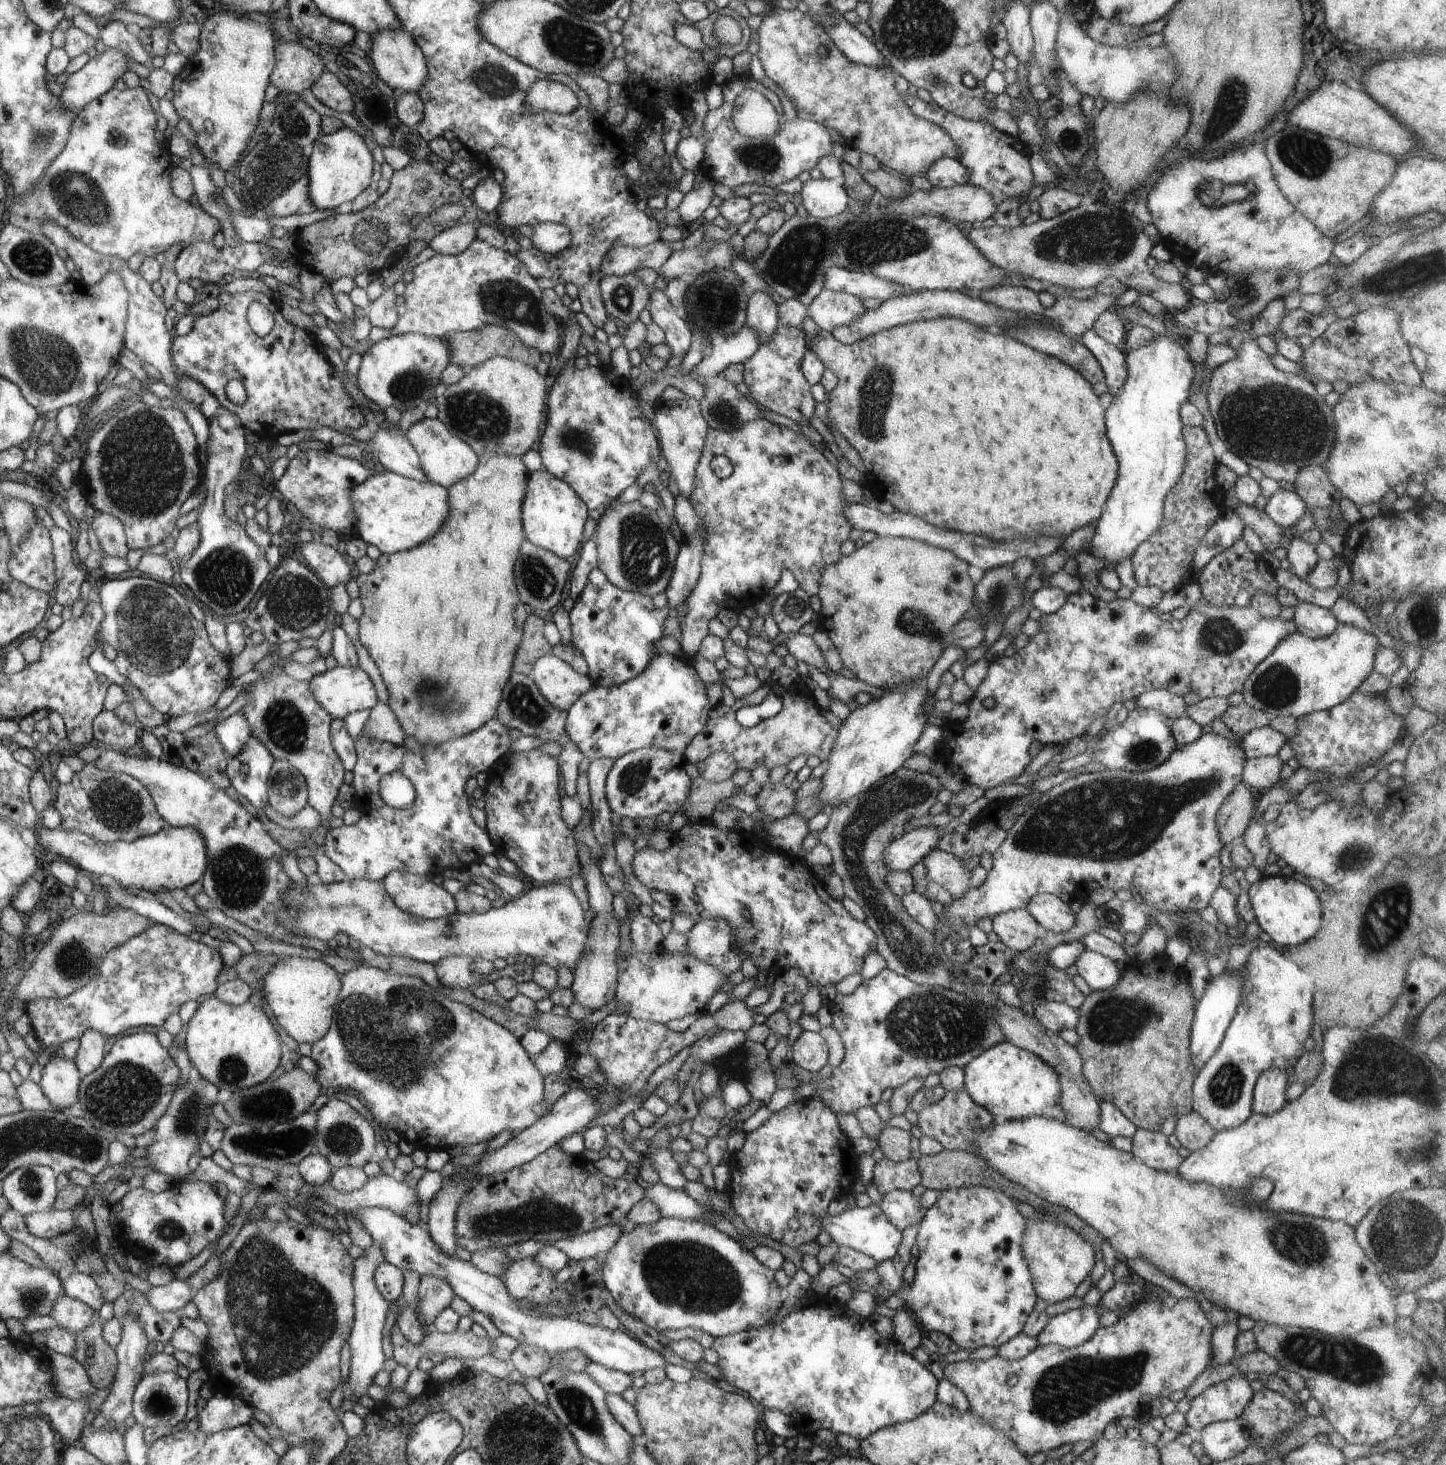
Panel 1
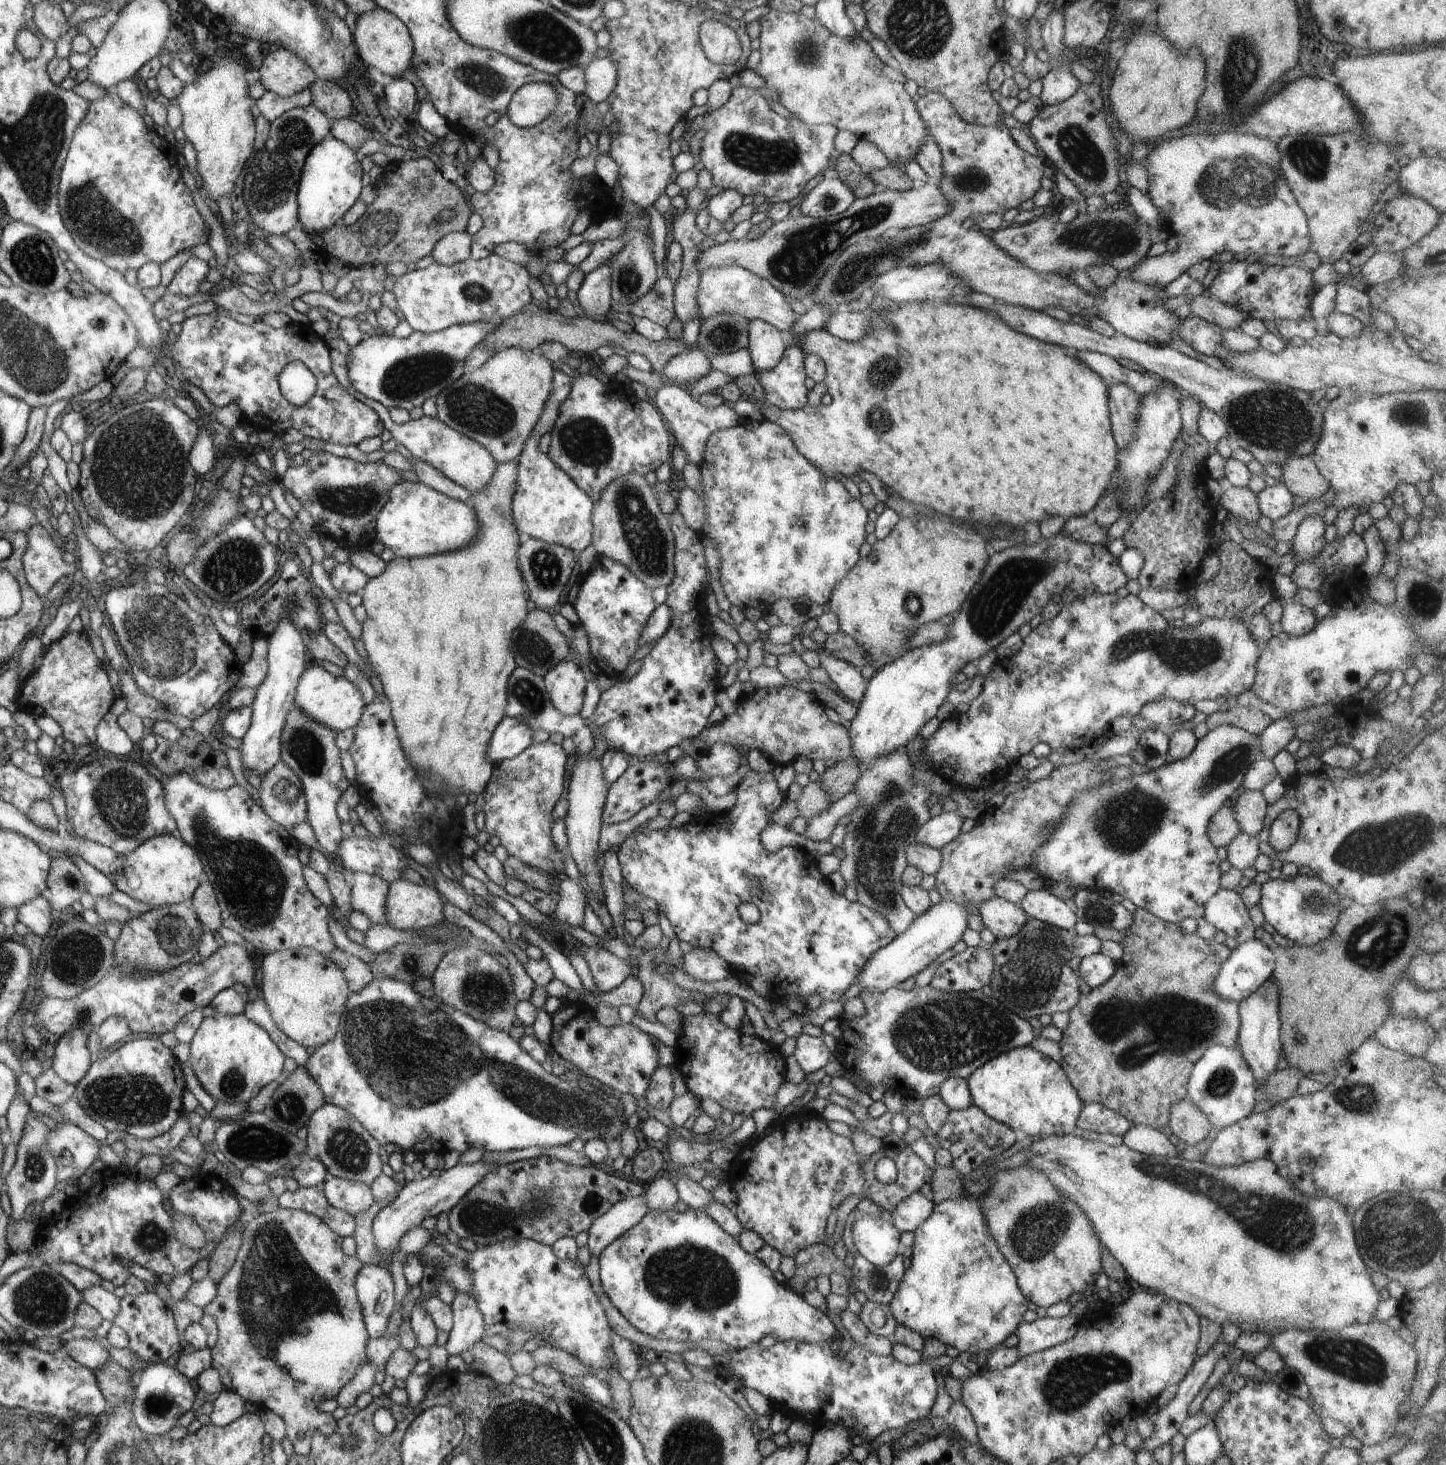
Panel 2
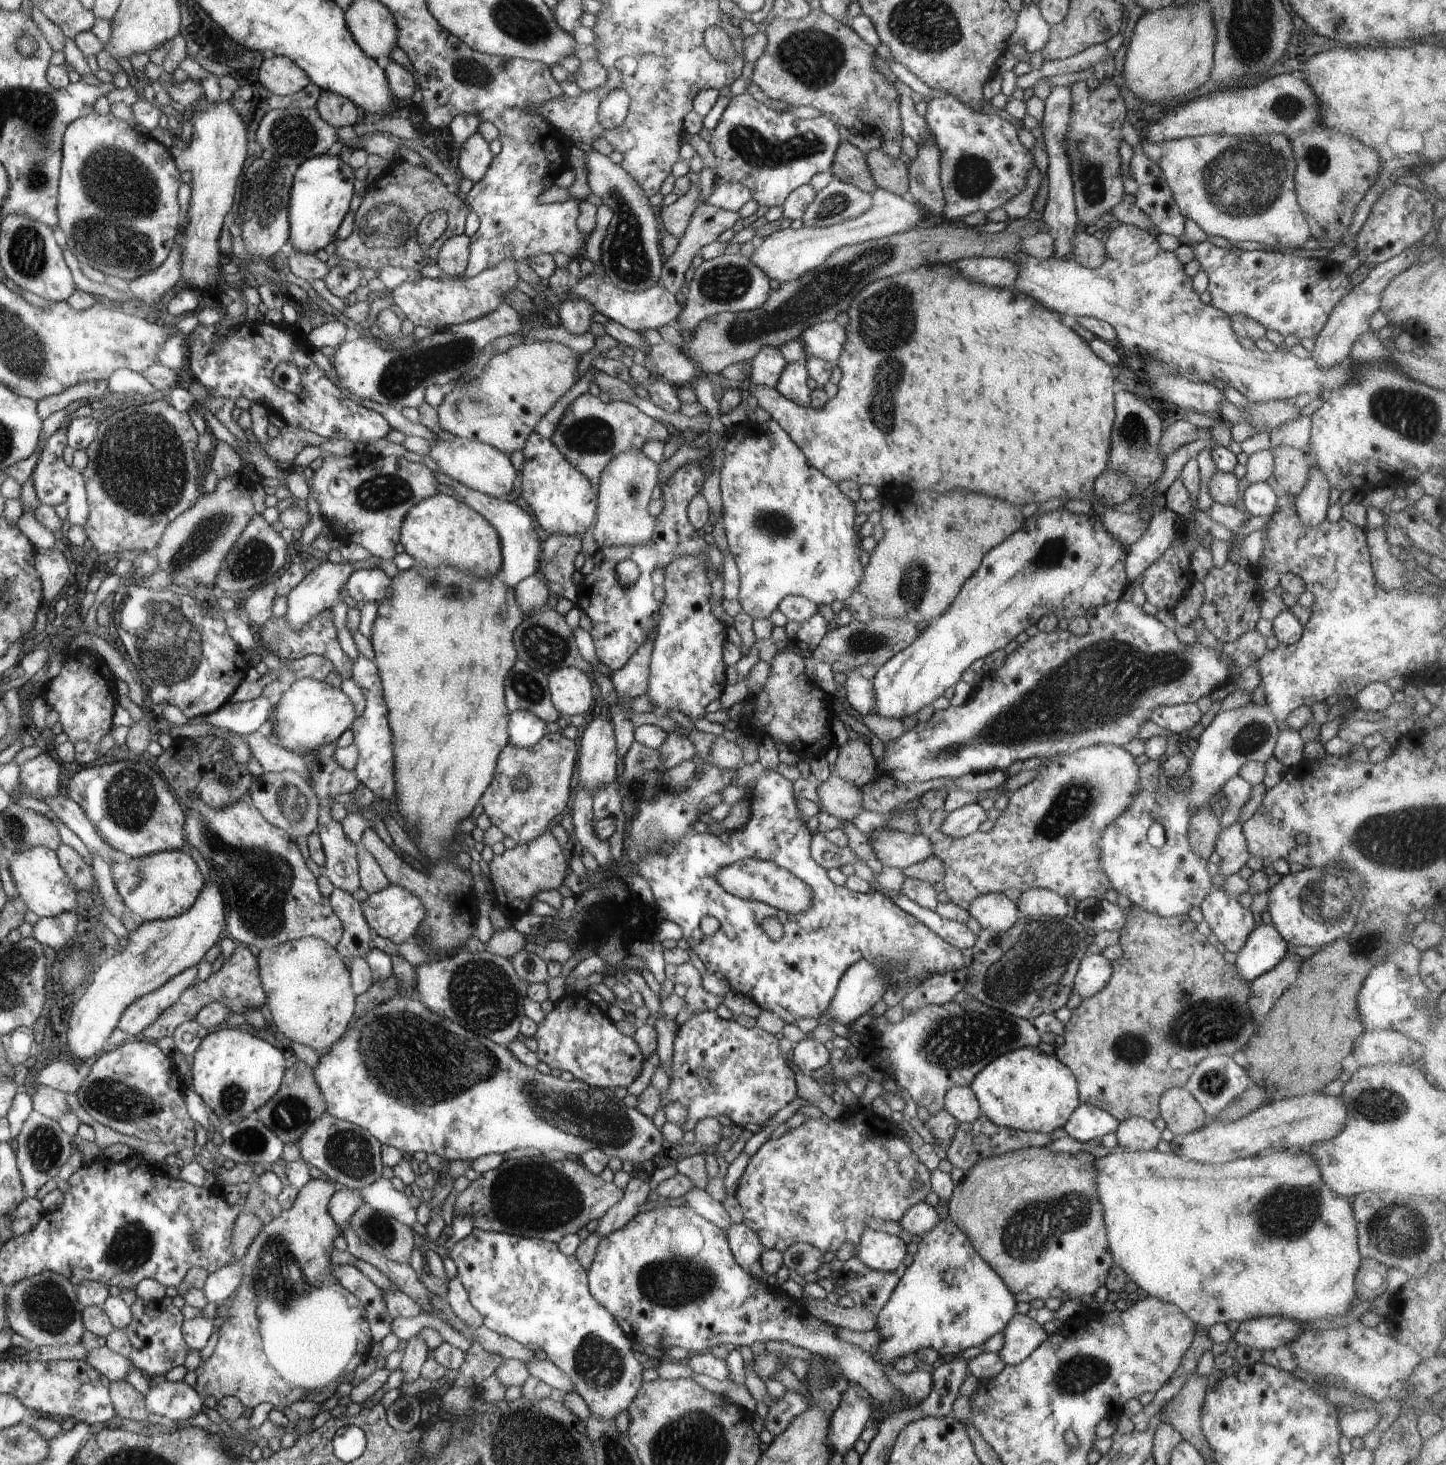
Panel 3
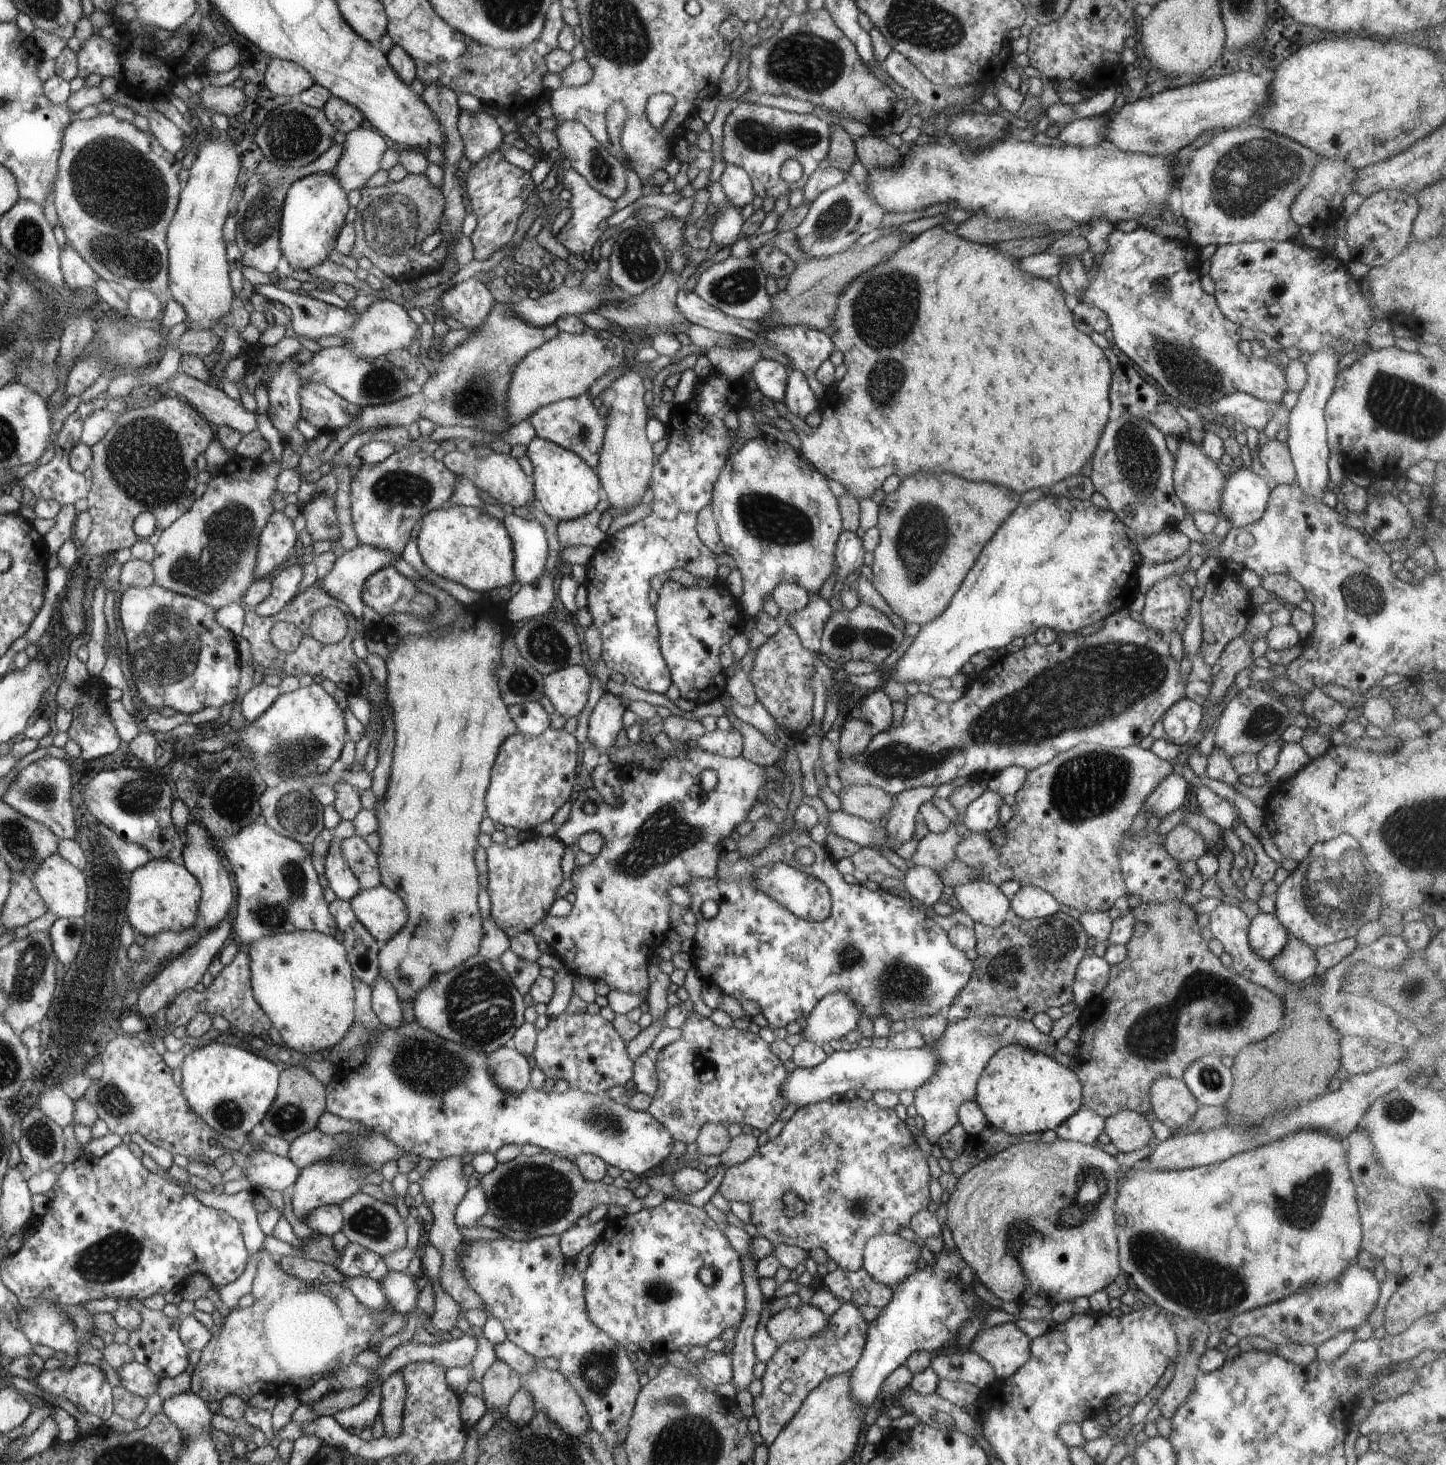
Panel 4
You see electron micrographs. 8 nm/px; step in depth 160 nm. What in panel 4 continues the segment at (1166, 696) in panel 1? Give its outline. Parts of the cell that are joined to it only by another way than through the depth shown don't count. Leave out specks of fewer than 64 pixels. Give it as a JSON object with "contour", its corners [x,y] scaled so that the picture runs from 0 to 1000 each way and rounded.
{"contour":[[[819,476],[804,487],[803,491],[797,496],[795,502],[798,505],[806,504],[821,510],[828,500],[833,487],[831,481]]]}

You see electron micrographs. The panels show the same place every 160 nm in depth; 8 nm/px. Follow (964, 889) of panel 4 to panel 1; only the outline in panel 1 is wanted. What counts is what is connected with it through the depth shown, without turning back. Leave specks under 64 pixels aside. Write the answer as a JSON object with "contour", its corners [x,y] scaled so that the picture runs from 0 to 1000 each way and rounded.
{"contour":[[[709,620],[686,626],[686,634],[692,642],[703,651],[714,646],[723,638],[723,634]]]}

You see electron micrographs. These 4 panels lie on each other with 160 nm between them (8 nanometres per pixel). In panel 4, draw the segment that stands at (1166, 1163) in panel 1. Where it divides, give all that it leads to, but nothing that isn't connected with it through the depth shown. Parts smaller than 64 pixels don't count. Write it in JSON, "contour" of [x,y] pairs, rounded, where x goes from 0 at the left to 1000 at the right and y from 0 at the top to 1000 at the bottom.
{"contour":[[[776,758],[764,764],[763,773],[775,787],[782,787],[795,781],[797,772],[791,761]]]}

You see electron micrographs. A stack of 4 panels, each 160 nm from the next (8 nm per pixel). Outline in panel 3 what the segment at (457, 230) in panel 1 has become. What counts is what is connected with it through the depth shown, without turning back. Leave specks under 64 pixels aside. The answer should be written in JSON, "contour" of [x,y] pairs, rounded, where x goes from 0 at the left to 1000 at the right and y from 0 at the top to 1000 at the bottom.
{"contour":[[[317,160],[308,163],[302,176],[302,181],[310,189],[320,188],[324,182],[325,162]]]}

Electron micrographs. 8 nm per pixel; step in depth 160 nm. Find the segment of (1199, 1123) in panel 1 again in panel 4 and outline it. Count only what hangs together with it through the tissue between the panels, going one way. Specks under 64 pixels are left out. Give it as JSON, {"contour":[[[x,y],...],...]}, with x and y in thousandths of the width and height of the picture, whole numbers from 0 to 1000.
{"contour":[[[804,734],[795,742],[796,758],[810,773],[818,771],[829,758],[830,754],[817,736]]]}

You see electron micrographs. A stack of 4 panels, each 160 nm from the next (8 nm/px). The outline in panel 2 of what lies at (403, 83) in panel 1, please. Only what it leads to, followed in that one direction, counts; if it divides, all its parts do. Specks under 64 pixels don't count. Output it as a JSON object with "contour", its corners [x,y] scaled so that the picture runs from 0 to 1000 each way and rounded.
{"contour":[[[261,5],[257,8],[250,10],[248,12],[243,23],[246,36],[253,46],[260,46],[263,50],[271,53],[278,53],[279,49],[285,46],[285,38],[287,35],[283,19],[268,7]]]}

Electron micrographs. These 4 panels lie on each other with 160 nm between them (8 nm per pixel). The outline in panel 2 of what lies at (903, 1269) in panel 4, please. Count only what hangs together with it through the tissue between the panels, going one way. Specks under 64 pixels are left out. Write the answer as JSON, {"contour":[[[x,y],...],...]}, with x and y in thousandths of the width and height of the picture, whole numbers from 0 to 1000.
{"contour":[[[597,829],[589,835],[589,845],[595,857],[599,859],[604,864],[615,863],[620,856],[623,855],[623,842],[615,833]]]}

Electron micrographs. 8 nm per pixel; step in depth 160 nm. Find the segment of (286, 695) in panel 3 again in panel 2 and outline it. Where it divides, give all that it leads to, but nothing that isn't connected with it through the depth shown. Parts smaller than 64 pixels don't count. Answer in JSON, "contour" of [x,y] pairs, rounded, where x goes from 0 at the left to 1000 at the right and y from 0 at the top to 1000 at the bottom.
{"contour":[[[214,453],[209,460],[203,480],[206,485],[209,483],[212,489],[219,491],[220,494],[234,498],[234,500],[247,496],[252,489],[253,482],[252,475],[243,466],[241,466],[238,461],[235,462],[231,457],[224,457],[220,453]]]}

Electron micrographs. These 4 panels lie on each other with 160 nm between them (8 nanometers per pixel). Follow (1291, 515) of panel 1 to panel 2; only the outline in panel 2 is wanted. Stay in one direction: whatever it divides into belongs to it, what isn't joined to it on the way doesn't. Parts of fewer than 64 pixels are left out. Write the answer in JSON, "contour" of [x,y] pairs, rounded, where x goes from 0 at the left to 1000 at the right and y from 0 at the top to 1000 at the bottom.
{"contour":[[[887,330],[876,332],[869,338],[871,350],[880,356],[883,356],[894,348],[895,339]]]}

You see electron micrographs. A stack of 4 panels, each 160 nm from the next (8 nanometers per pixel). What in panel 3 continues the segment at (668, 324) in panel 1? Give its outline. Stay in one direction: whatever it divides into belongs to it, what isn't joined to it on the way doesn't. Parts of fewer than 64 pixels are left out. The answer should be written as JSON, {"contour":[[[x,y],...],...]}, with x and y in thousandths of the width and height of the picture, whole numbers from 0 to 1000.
{"contour":[[[412,185],[406,188],[399,190],[398,194],[393,197],[393,204],[404,205],[411,209],[411,212],[418,214],[420,218],[424,218],[436,225],[443,227],[449,224],[456,225],[457,223],[465,221],[472,212],[472,210],[456,194],[446,199],[436,199],[428,197]]]}

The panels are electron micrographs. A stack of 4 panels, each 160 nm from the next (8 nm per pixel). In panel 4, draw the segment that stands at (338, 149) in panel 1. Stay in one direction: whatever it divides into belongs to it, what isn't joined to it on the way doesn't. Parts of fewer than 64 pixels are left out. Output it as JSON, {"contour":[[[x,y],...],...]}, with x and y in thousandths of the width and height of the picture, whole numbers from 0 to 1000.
{"contour":[[[219,118],[203,124],[199,128],[194,142],[193,156],[193,169],[196,176],[204,184],[209,183],[212,186],[222,179],[231,171],[232,161],[238,154],[238,147],[241,145],[239,130],[228,118]]]}

